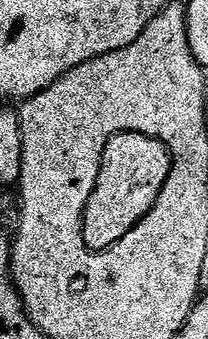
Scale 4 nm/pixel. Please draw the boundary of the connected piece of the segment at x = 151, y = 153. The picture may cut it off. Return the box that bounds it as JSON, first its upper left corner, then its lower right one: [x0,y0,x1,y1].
[84,132,170,252]

